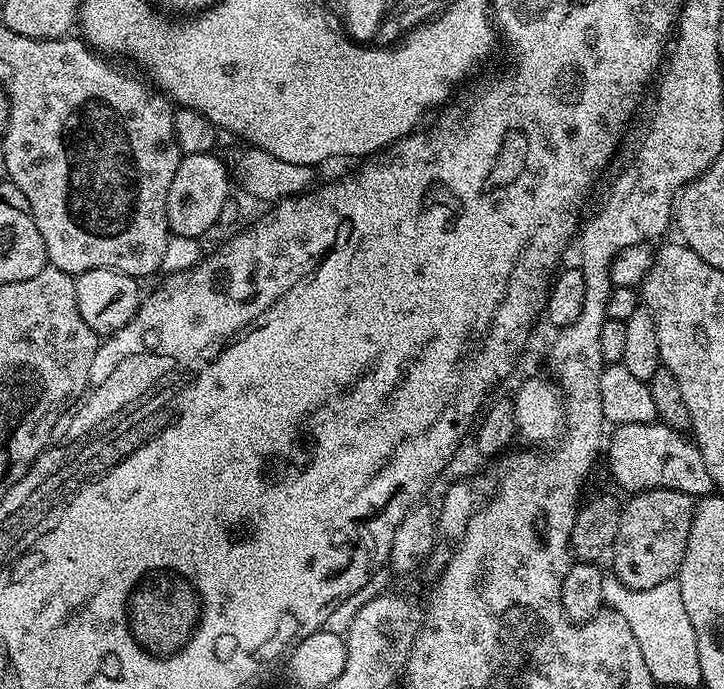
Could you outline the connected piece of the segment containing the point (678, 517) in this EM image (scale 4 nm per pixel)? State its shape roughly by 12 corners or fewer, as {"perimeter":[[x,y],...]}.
{"perimeter":[[655,488],[627,497],[610,553],[630,590],[673,579],[693,497]]}

